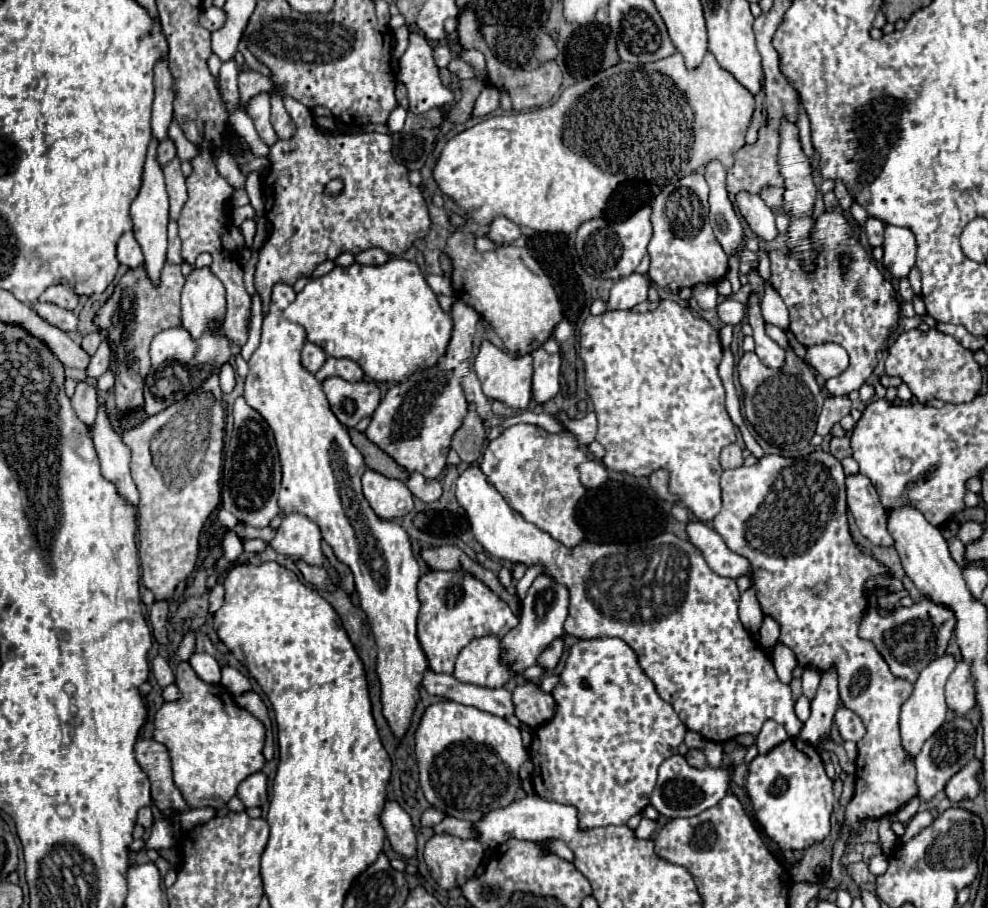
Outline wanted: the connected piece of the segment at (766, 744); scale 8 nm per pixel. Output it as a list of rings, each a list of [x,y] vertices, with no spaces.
[[[766,721],[764,727],[762,727],[762,731],[760,731],[760,735],[756,737],[758,751],[766,753],[766,751],[774,749],[778,743],[786,741],[786,739],[788,739],[788,735],[786,735],[786,731],[784,731],[782,725],[778,725],[776,721]]]

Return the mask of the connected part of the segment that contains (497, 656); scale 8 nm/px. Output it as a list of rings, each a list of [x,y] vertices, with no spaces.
[[[486,635],[470,641],[458,655],[454,675],[464,683],[474,683],[482,687],[502,687],[516,673],[508,663],[502,661],[502,639],[498,635]]]

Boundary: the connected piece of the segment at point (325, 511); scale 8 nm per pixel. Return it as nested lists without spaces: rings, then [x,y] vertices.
[[[276,285],[272,289],[270,311],[262,323],[262,341],[260,341],[260,347],[254,351],[254,355],[248,361],[250,373],[244,383],[244,399],[250,403],[250,407],[254,407],[266,419],[266,423],[270,425],[276,437],[276,447],[278,447],[280,465],[282,465],[282,485],[280,485],[280,495],[278,495],[280,509],[284,513],[302,513],[308,519],[312,519],[320,527],[322,539],[332,547],[336,559],[348,565],[354,573],[360,607],[370,621],[372,635],[378,647],[378,669],[376,671],[382,683],[384,717],[388,725],[392,727],[394,735],[404,735],[404,731],[410,725],[412,711],[420,699],[418,687],[422,681],[422,671],[428,669],[426,655],[420,649],[420,643],[416,637],[416,615],[420,609],[420,601],[416,595],[416,583],[420,577],[418,561],[414,557],[414,549],[410,545],[406,531],[392,521],[380,519],[362,495],[360,477],[366,471],[364,457],[350,443],[348,429],[342,427],[342,423],[338,423],[338,419],[330,411],[322,385],[300,363],[300,351],[306,343],[304,329],[296,323],[290,323],[288,319],[282,319],[282,309],[288,307],[294,299],[296,299],[296,291],[290,285]]]

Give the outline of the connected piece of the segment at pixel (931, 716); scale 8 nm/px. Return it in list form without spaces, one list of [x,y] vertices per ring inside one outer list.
[[[944,655],[942,659],[936,659],[934,663],[930,663],[930,667],[926,667],[920,673],[920,677],[918,677],[918,681],[914,685],[914,693],[910,695],[910,699],[902,707],[902,713],[900,713],[900,737],[902,737],[902,747],[904,747],[904,751],[906,751],[906,755],[910,759],[914,759],[920,753],[924,741],[928,737],[932,737],[934,731],[944,723],[946,709],[948,709],[946,701],[944,701],[944,685],[948,681],[950,673],[954,671],[954,667],[956,667],[956,661],[952,659],[952,655]]]

